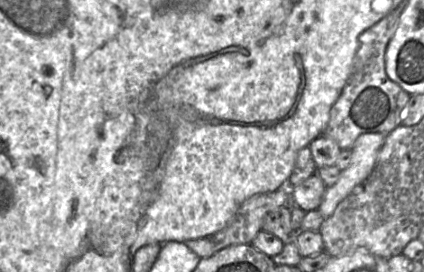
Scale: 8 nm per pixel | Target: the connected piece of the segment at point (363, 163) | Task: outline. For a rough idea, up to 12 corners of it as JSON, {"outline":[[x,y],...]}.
{"outline":[[364,133],[349,166],[326,188],[318,207],[325,219],[371,174],[387,135]]}

